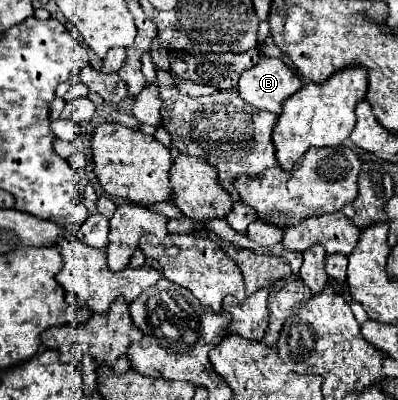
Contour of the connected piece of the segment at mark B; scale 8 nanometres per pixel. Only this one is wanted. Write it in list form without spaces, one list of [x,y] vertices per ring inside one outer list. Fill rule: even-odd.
[[[261,56],[253,68],[241,74],[237,90],[241,98],[257,110],[279,114],[283,100],[295,94],[301,86],[299,76],[285,62]]]

